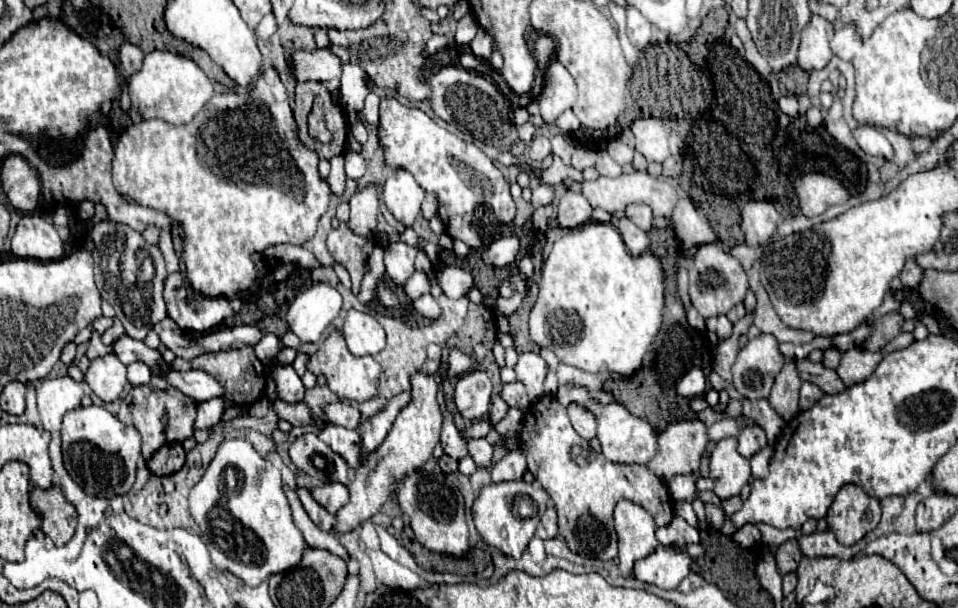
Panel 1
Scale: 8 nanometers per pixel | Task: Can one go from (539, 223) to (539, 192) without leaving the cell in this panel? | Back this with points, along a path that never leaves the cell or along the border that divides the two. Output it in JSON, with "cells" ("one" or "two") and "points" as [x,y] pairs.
{"cells":"two","points":[[532,209],[540,208],[546,206],[547,204],[550,204],[551,202],[554,202]]}

